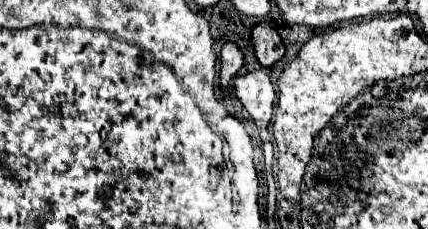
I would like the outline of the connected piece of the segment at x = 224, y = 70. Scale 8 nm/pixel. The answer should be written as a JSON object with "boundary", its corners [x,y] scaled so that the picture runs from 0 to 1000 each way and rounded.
{"boundary":[[[528,183],[528,192],[519,201],[514,262],[519,262],[514,332],[519,332],[519,341],[542,341],[542,332],[551,332],[556,306],[565,297],[565,279],[570,279],[570,236],[565,236],[565,218],[556,210],[556,192]]]}

